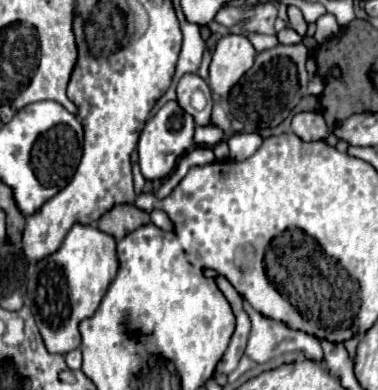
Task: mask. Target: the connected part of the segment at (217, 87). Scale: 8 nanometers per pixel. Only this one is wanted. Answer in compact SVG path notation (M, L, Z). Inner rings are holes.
M226 34L218 40L210 64L210 88L218 96L226 96L240 76L252 68L256 56L254 46L242 34Z

